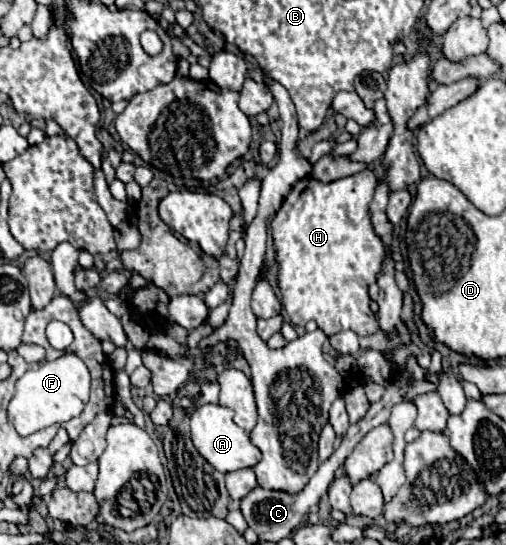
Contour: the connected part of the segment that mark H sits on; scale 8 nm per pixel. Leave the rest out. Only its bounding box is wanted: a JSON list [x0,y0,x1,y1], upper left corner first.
[272,169,384,335]

